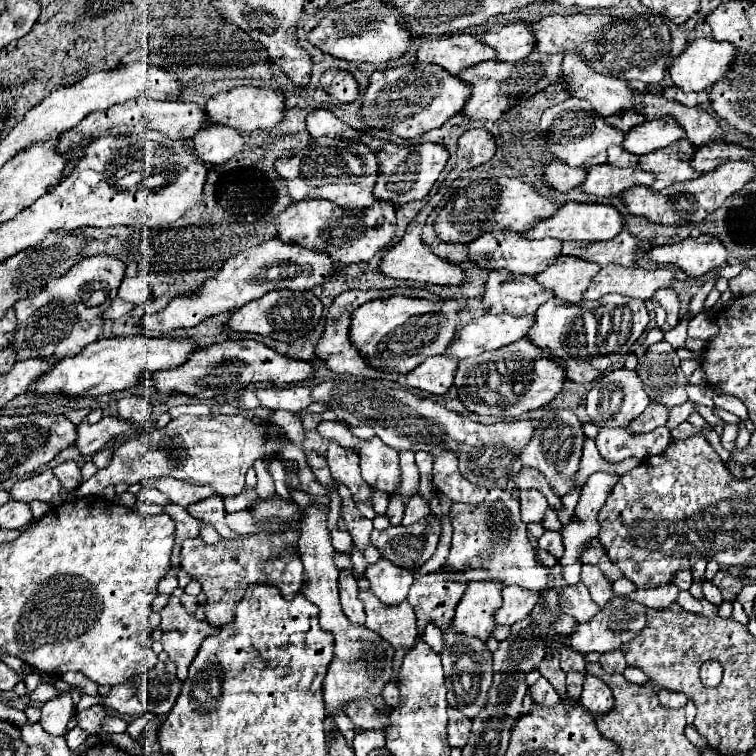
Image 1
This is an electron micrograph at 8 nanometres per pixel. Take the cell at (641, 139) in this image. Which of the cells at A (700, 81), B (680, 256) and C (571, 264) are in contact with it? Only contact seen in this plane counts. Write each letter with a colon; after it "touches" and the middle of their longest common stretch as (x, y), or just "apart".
A: apart
B: apart
C: apart

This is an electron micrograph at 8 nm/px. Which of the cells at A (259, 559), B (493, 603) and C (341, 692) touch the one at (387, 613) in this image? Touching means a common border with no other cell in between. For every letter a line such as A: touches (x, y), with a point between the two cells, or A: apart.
A: apart
B: apart
C: touches (380, 636)

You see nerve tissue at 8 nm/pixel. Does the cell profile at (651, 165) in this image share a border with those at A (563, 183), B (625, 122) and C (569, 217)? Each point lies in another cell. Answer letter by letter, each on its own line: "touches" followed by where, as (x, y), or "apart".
A: apart
B: apart
C: apart

